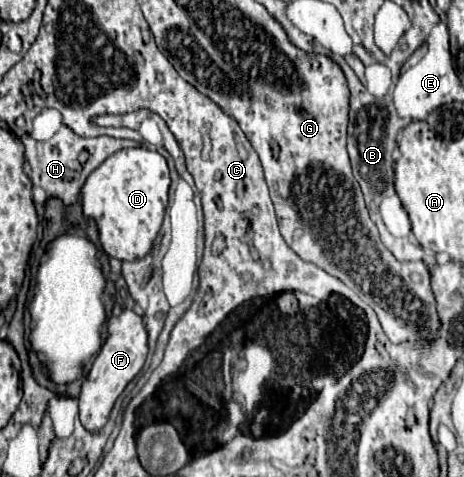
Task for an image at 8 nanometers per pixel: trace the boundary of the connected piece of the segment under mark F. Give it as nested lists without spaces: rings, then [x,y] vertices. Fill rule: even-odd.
[[[127,308],[119,316],[109,318],[107,328],[109,328],[109,338],[105,340],[103,348],[99,350],[99,354],[93,362],[93,368],[87,374],[87,378],[81,386],[81,394],[79,394],[79,418],[81,418],[81,424],[89,432],[97,432],[105,426],[115,400],[121,396],[125,386],[141,372],[147,352],[149,352],[149,346],[147,346],[149,334],[143,324],[143,318],[135,310]]]

